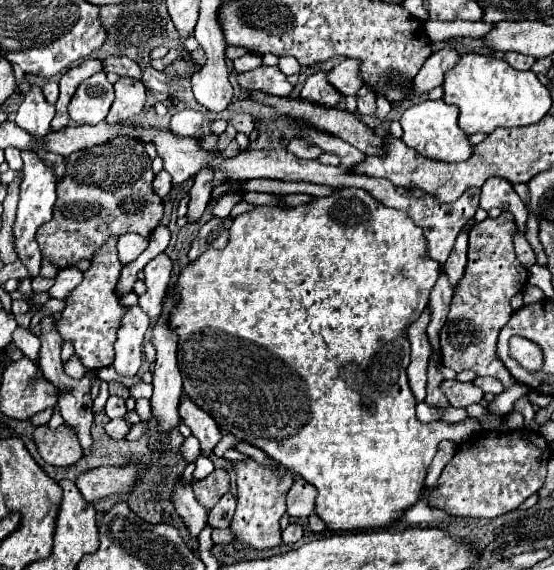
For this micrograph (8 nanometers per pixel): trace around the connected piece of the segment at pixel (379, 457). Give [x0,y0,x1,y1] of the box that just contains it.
[170,189,482,531]

